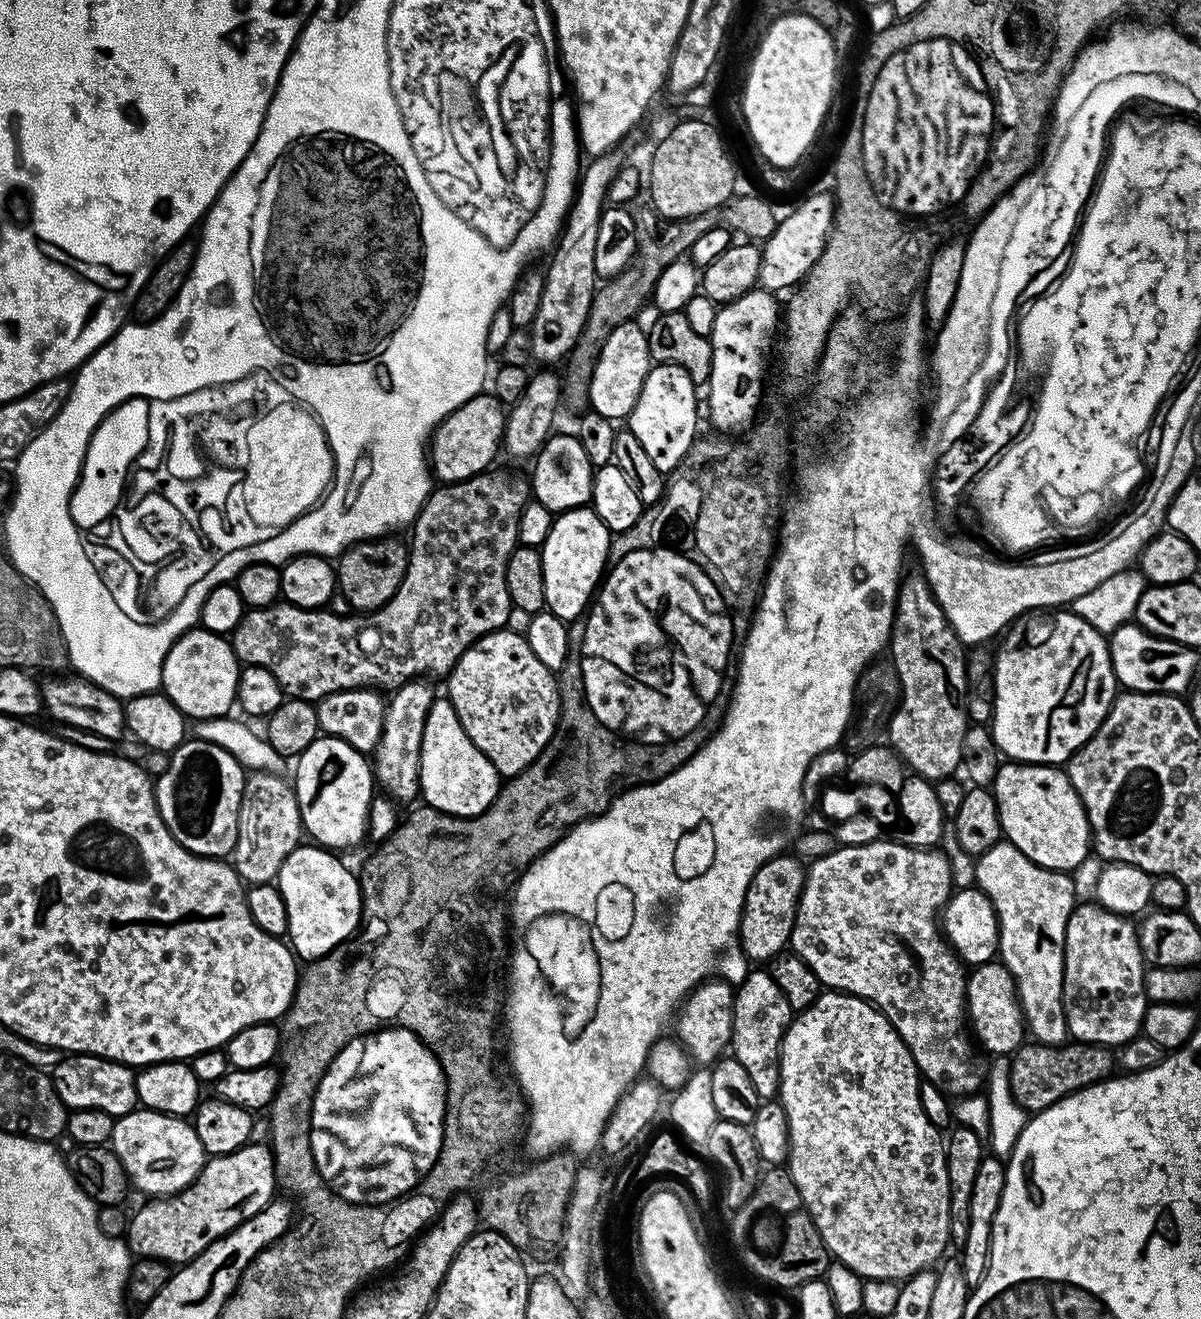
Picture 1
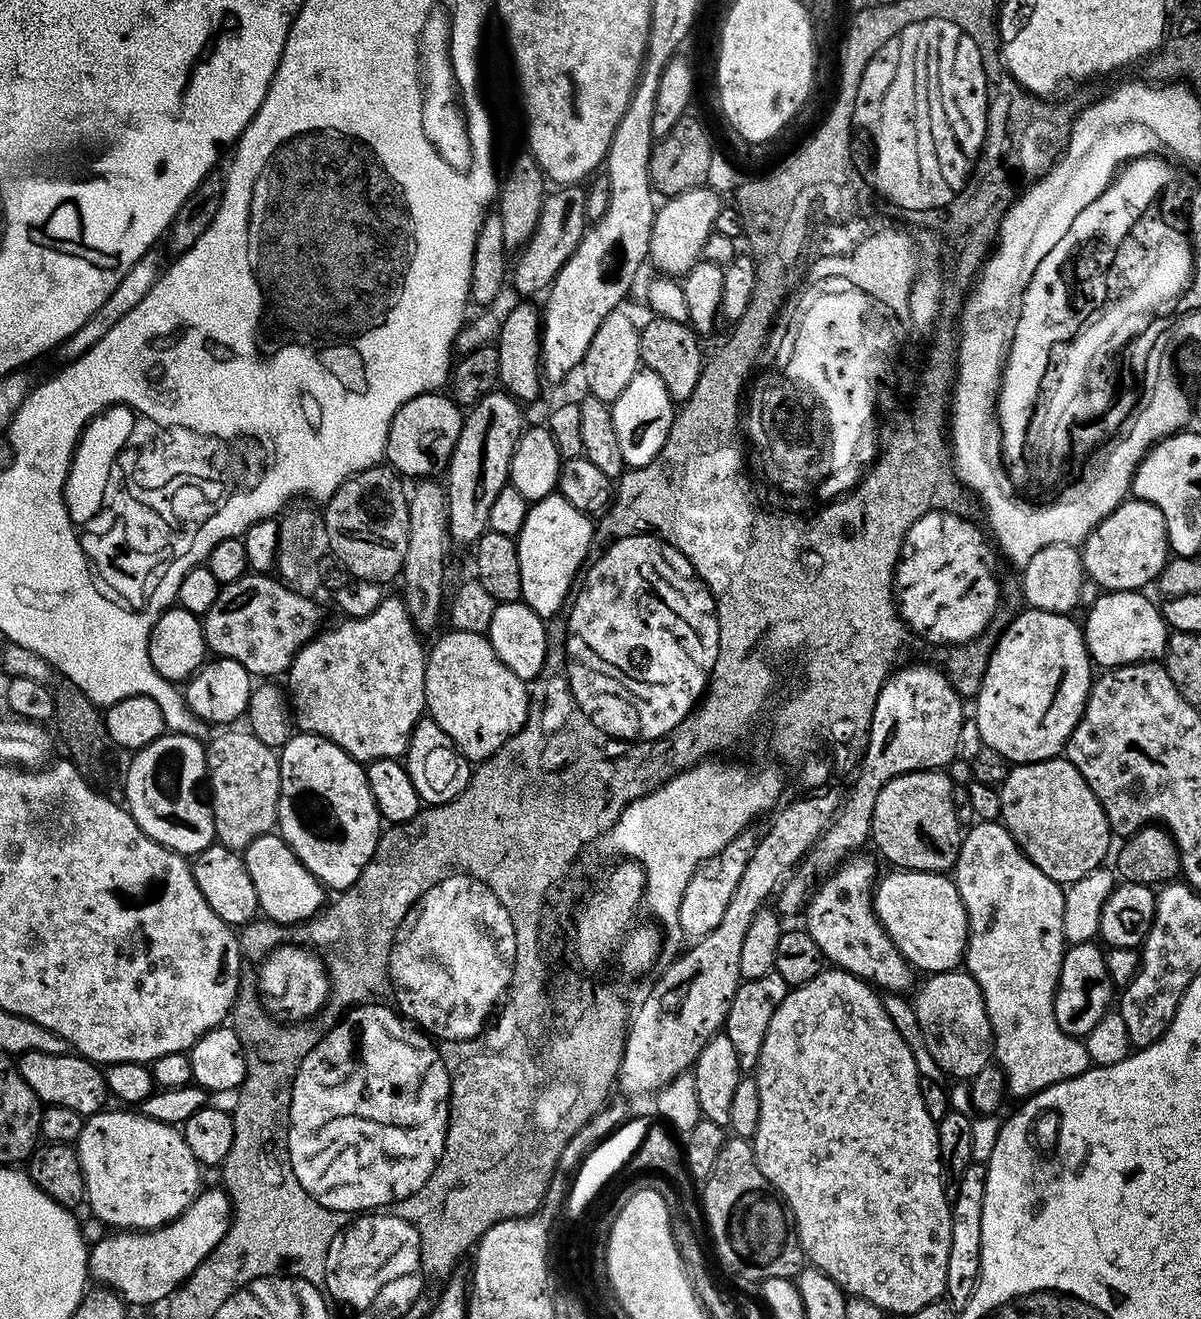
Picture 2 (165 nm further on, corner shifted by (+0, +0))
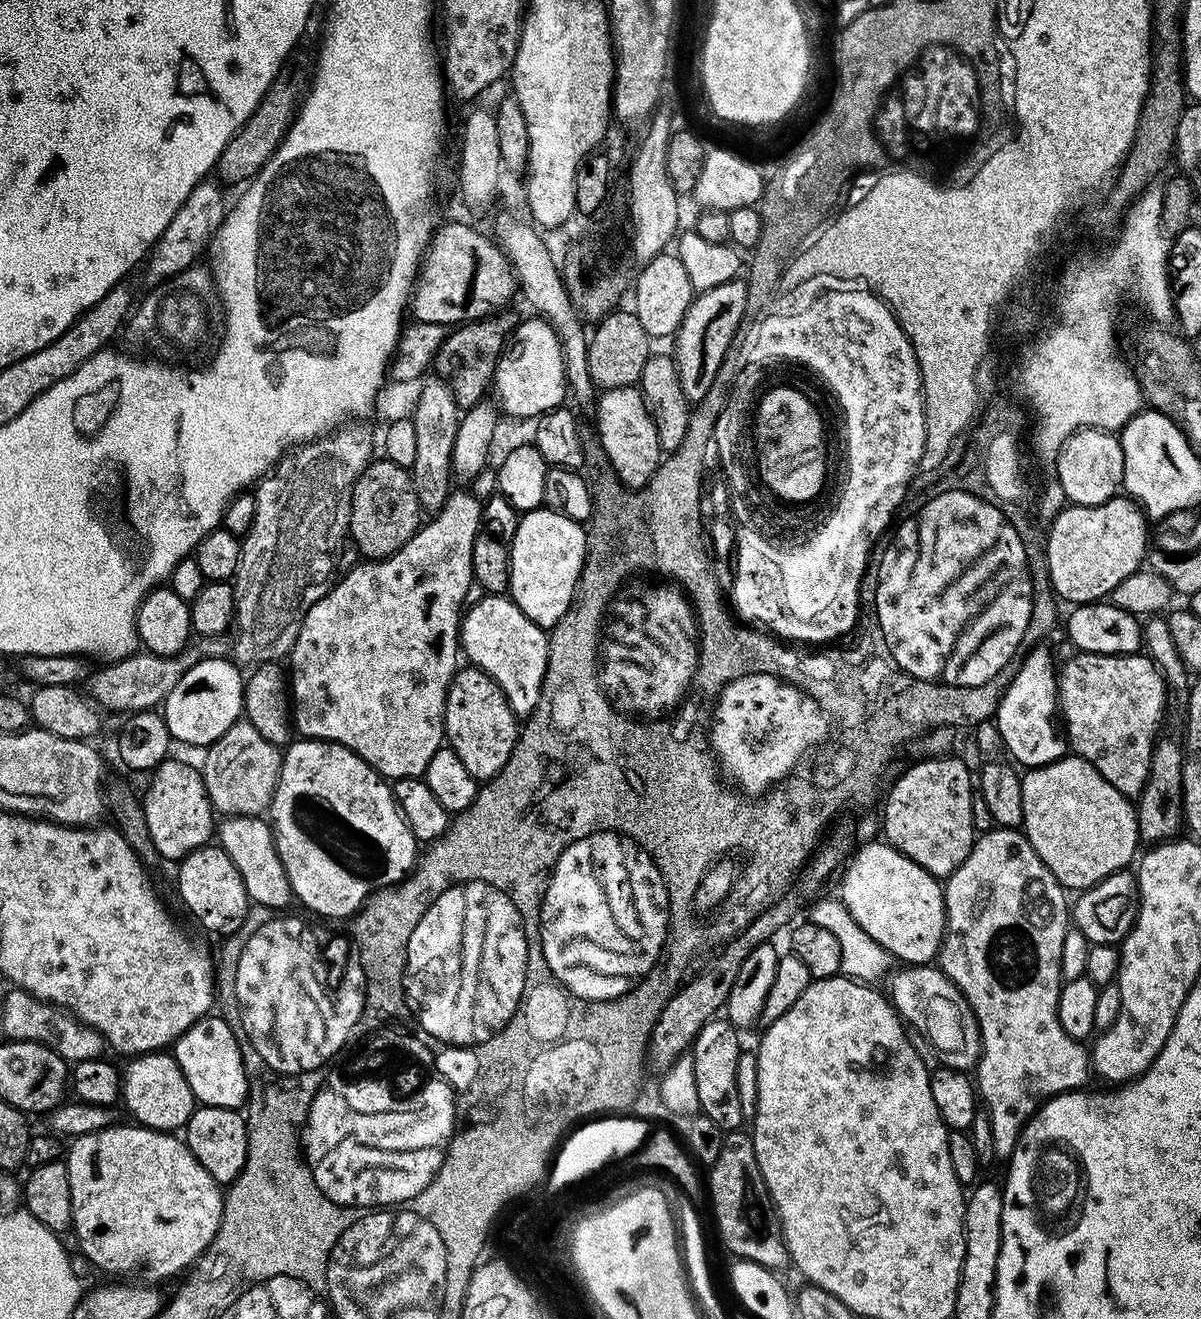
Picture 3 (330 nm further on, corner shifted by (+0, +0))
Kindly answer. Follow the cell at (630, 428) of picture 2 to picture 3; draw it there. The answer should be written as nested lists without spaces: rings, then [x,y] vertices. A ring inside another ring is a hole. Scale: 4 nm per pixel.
[[[639,387],[607,389],[599,397],[595,408],[596,425],[594,428],[600,435],[606,454],[609,455],[612,469],[620,477],[621,482],[629,488],[641,487],[641,484],[655,471],[662,456],[662,449],[654,430],[654,422],[646,410],[644,400],[640,397]]]

